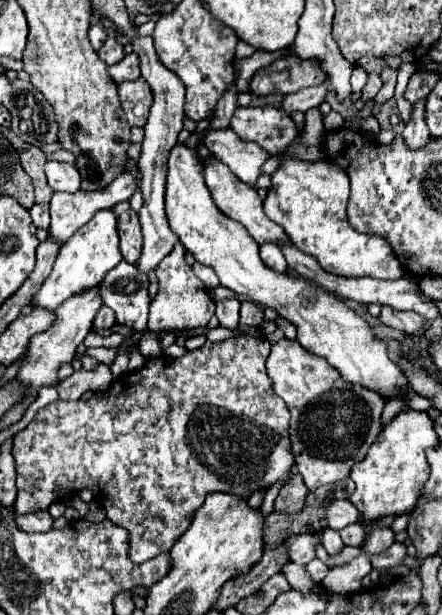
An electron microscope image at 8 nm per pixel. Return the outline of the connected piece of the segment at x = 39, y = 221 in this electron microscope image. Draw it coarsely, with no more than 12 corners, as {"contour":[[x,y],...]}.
{"contour":[[33,204],[31,218],[37,228],[49,228],[49,204]]}

